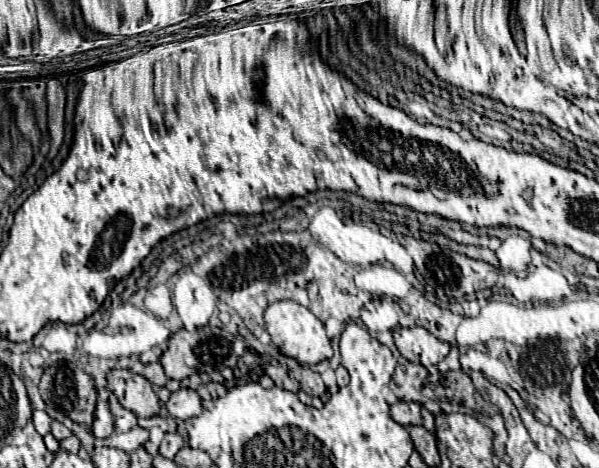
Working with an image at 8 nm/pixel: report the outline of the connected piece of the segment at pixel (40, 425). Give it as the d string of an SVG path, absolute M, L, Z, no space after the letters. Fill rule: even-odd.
M33 410L33 424L35 424L35 430L45 436L49 432L49 426L51 426L51 418L47 412L43 410Z

